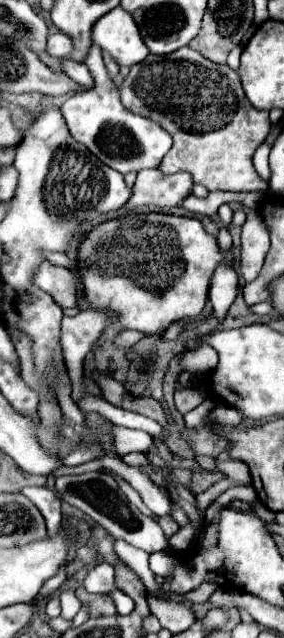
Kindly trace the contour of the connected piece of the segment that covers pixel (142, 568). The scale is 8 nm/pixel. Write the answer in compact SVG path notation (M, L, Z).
M113 539L113 549L115 549L115 553L119 555L119 559L121 559L123 563L127 563L131 569L135 569L135 573L143 579L149 595L153 593L153 595L157 595L159 599L165 597L165 595L161 593L161 585L155 581L153 571L149 569L149 561L147 561L149 555L147 555L145 551L137 549L137 547L121 541L121 539Z

